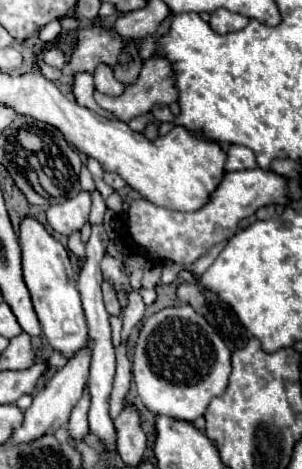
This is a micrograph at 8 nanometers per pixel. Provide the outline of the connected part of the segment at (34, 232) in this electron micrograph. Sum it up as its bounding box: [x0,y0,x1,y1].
[19,216,87,358]

